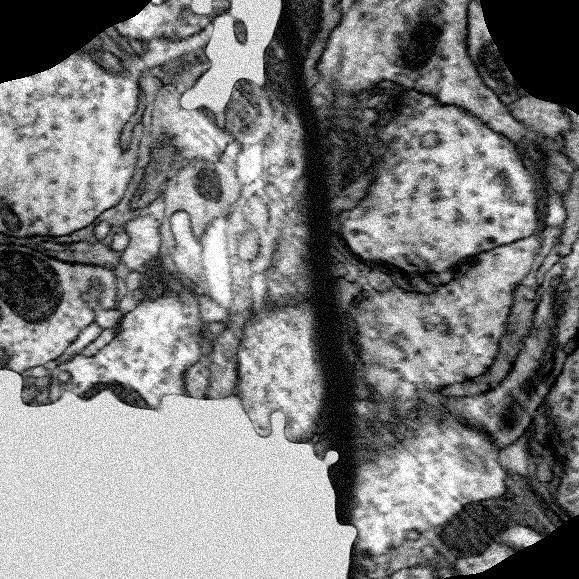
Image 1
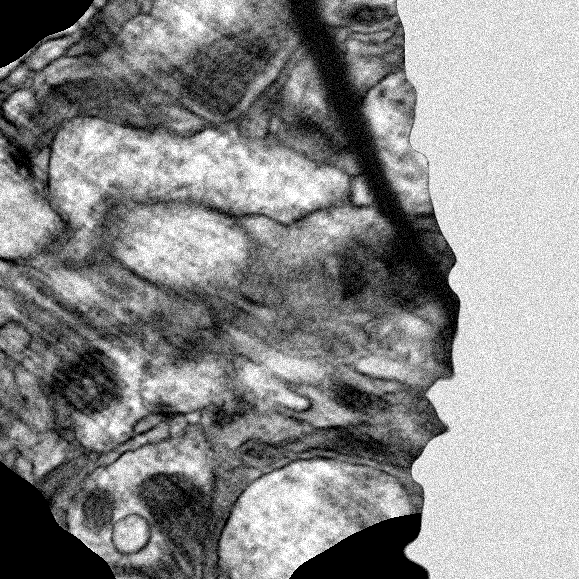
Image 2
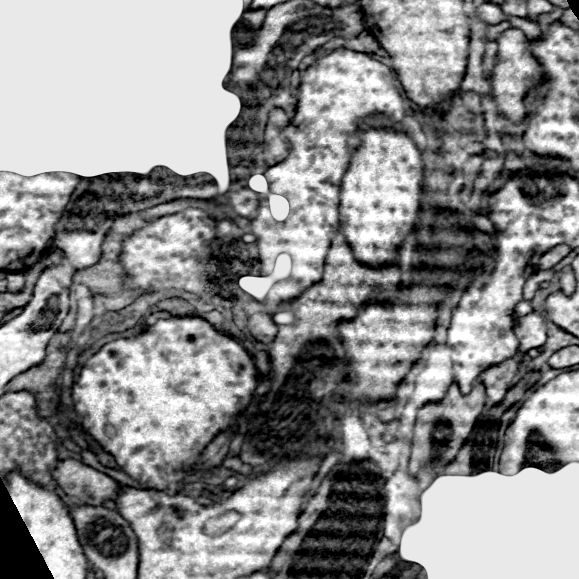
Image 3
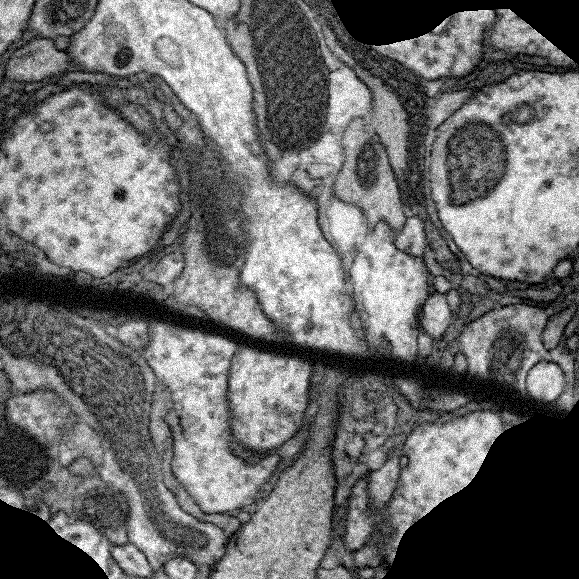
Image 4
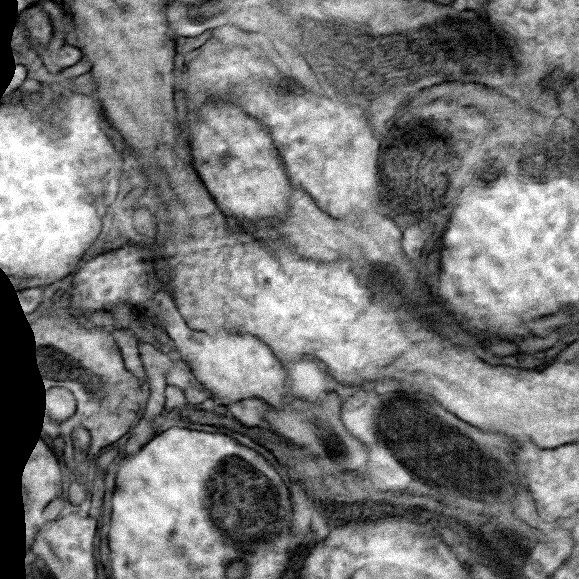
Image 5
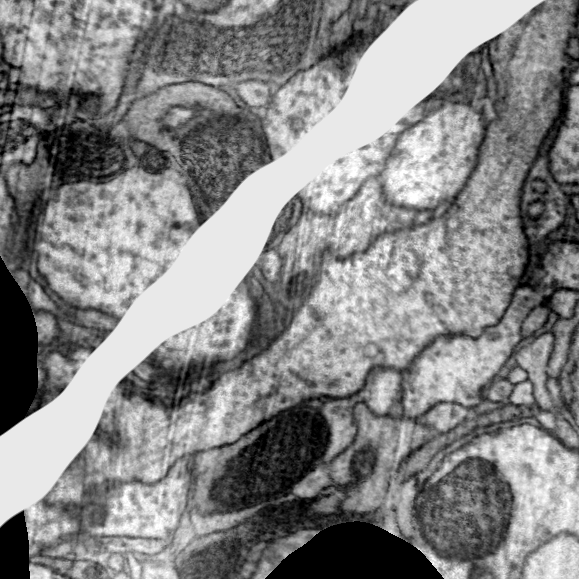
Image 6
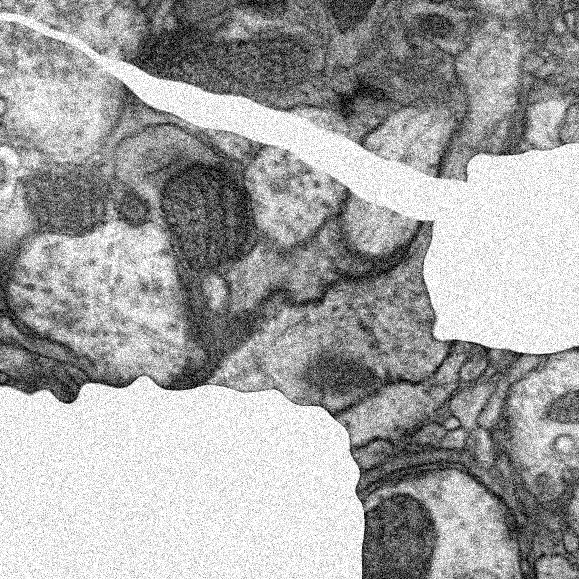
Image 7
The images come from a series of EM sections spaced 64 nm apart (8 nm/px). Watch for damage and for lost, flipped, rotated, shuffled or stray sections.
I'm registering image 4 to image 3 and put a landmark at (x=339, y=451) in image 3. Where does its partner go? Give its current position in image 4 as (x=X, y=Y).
(x=269, y=148)

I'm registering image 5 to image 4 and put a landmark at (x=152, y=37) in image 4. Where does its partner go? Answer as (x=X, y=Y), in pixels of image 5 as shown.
(x=570, y=393)

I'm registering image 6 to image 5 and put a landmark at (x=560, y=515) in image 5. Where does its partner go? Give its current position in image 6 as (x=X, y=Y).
(x=152, y=552)

